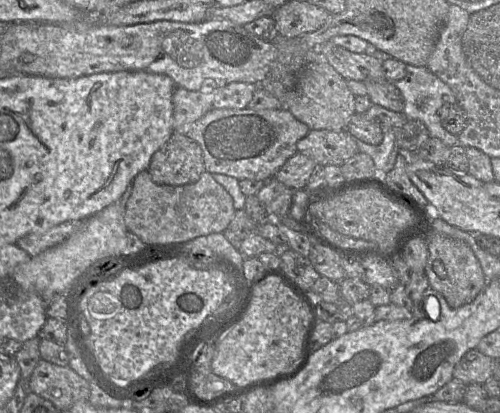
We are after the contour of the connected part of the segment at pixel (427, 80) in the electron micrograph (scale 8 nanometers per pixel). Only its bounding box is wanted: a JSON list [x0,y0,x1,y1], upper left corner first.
[393,65,458,147]

